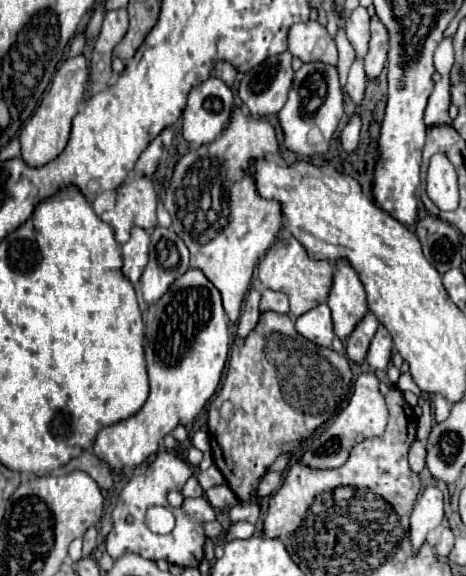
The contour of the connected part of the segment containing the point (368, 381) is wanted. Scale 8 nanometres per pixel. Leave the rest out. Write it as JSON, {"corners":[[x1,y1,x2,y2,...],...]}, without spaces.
{"corners":[[361,373,355,381,353,397,337,413,333,423,317,439,313,439,307,445,307,449,299,457,299,463,309,467,309,469,319,469,319,471,341,467,347,461,351,447,357,445,359,439,377,437,385,431,387,417,389,417,389,413,387,413,387,407,385,407,385,399,379,393,379,379,373,373]]}

